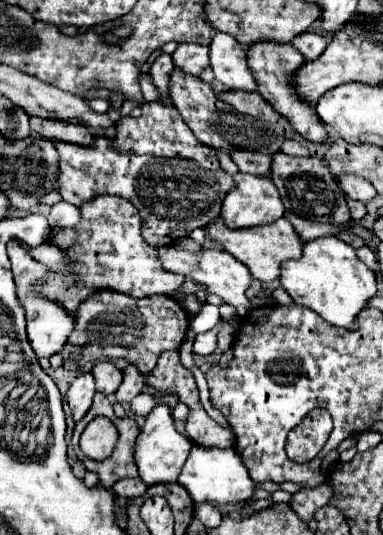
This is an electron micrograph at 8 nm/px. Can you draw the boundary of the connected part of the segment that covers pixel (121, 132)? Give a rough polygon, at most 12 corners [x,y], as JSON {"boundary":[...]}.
{"boundary":[[142,104],[114,138],[58,142],[62,199],[132,200],[170,246],[234,188],[178,110]]}

